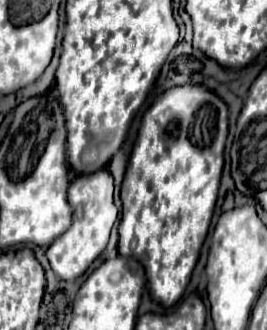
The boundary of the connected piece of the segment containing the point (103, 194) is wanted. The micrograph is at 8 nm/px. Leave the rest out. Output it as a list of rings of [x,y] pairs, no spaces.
[[[107,170],[95,172],[95,176],[77,176],[67,192],[67,200],[73,212],[71,228],[61,234],[49,248],[47,258],[53,272],[61,280],[75,280],[87,272],[109,242],[111,228],[117,220],[117,208],[113,204],[113,178]]]

